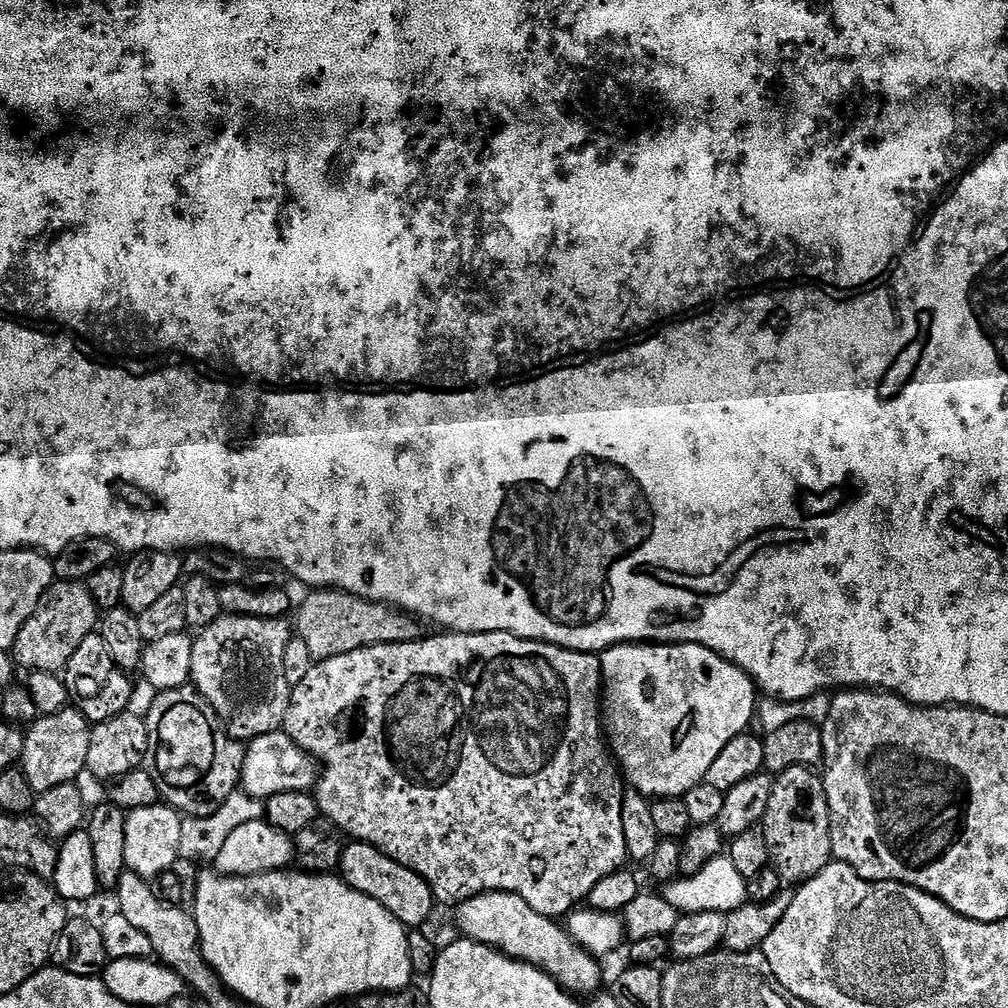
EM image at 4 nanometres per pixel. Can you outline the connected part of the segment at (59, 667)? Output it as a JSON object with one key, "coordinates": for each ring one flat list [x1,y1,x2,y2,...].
{"coordinates":[[56,580,47,594,38,602,34,614,22,626,16,639,14,660,17,665,33,672,63,673,74,658,74,650,82,646,82,638,93,635,98,628,98,609,90,598,87,583,74,580]]}

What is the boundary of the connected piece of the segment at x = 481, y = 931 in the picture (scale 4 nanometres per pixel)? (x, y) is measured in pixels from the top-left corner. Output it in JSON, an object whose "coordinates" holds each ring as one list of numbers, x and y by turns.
{"coordinates":[[483,892,466,902,455,905,456,924,460,927,459,935,465,940,473,940,479,944,485,944,496,948,499,952,509,956,511,960,521,960,523,964,532,964,535,968,543,970,547,976,552,976,577,998,591,998,601,991,600,985,600,964,601,961,591,956,582,946,578,946,568,935,563,927,560,928,555,919,551,916,538,914,530,902,518,898,513,892]]}

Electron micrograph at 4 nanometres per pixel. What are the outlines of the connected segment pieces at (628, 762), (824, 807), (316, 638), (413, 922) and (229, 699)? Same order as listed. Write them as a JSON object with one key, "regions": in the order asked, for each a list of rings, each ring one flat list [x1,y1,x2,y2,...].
{"regions":[[[633,642,615,644,599,653,600,675,602,677,602,727,606,733,610,751,622,773,623,779,641,796,659,798,678,796,683,798,694,786,704,783,704,776,718,754,722,754,726,742,745,735,749,731,748,723,753,723,758,712,758,689,752,679,741,668,731,664,716,652,703,648,700,644,661,644,659,642]],[[791,768,785,772,779,773,775,777,772,793,770,794,770,806,766,806,766,814,764,815,764,823,762,825,766,834,766,846,770,846,770,864,775,868,776,873,780,875,781,881,792,883,792,886,799,886,806,880,812,880,825,866,833,863,832,855,832,839,830,838,830,806,826,802,826,790,824,789,824,781,819,771,810,768]],[[331,588,312,590,295,609,295,631,306,642,313,661,329,660,338,654,350,654,379,644,414,642,425,635,425,625,410,612,401,612,391,604,379,604,349,592]],[[359,842,345,843,338,875,345,884,374,898,374,902,378,902,383,908,390,910,390,914,394,914,405,929,423,929,424,923,432,916,434,897,428,883,417,872,394,862,394,858,390,858,374,846]],[[222,614,210,626,199,629,198,635,193,639,190,656,191,683,200,691,207,707,218,717,219,723,223,724,228,735,235,740,247,742,262,734,283,729,293,685,286,682,286,673,282,670,282,658,293,635,289,621,284,618,271,620,257,616]]]}

